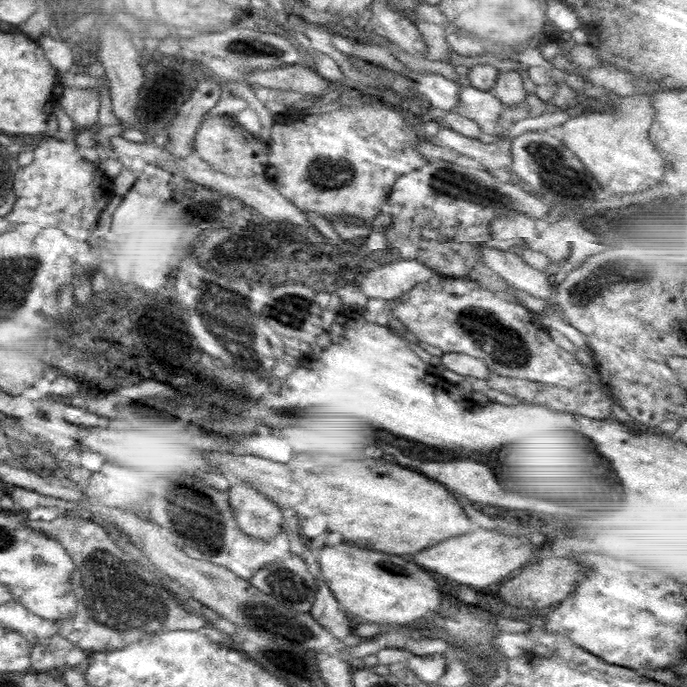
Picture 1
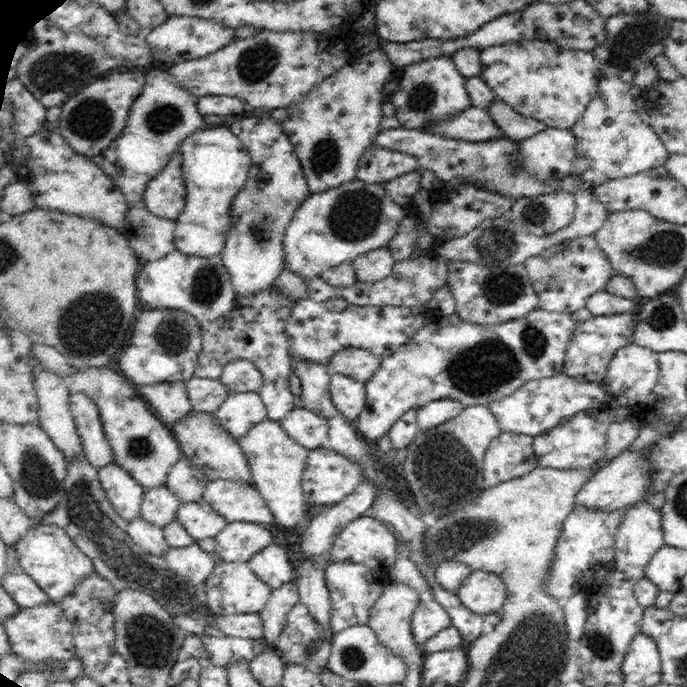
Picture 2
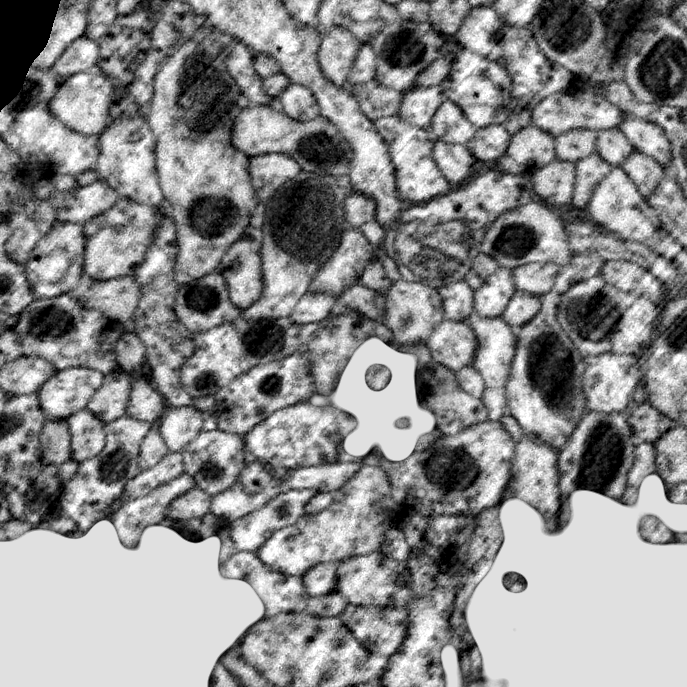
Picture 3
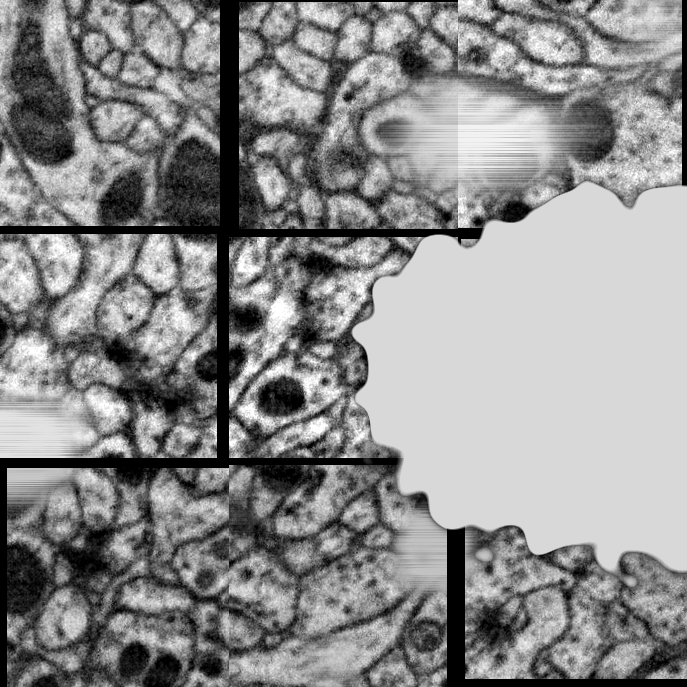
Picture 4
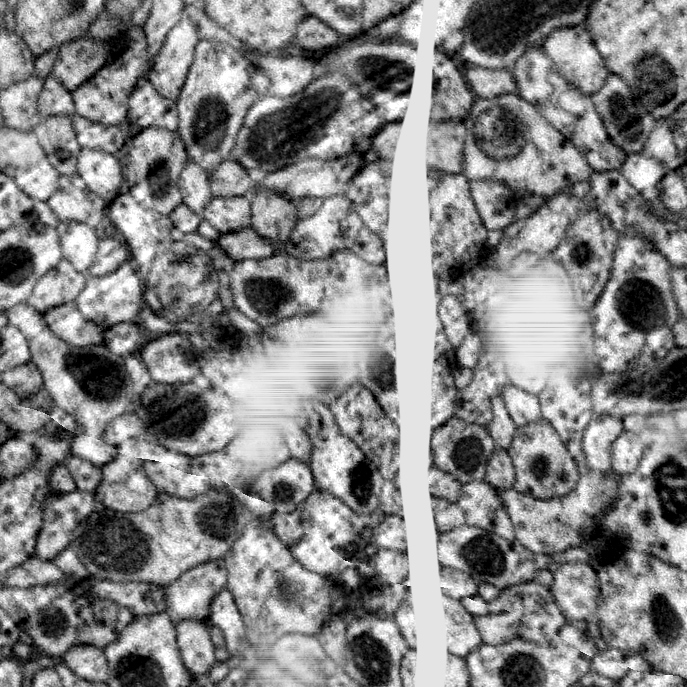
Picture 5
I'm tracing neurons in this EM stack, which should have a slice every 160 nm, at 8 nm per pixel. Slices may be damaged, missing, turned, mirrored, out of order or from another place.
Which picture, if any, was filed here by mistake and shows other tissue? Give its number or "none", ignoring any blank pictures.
1

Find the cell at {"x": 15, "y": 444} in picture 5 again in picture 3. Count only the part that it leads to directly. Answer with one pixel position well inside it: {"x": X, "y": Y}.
{"x": 301, "y": 4}

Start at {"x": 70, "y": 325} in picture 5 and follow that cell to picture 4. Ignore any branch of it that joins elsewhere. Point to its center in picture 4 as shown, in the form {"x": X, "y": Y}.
{"x": 279, "y": 27}

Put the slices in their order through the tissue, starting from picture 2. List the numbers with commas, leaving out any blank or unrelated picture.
2, 4, 3, 5

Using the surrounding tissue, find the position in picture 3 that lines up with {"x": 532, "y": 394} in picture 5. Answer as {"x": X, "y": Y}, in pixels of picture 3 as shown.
{"x": 260, "y": 546}

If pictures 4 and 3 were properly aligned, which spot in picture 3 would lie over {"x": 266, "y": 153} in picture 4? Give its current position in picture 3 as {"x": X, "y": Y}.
{"x": 370, "y": 208}

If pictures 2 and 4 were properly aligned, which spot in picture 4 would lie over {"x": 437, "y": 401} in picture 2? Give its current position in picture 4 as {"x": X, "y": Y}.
{"x": 264, "y": 263}

